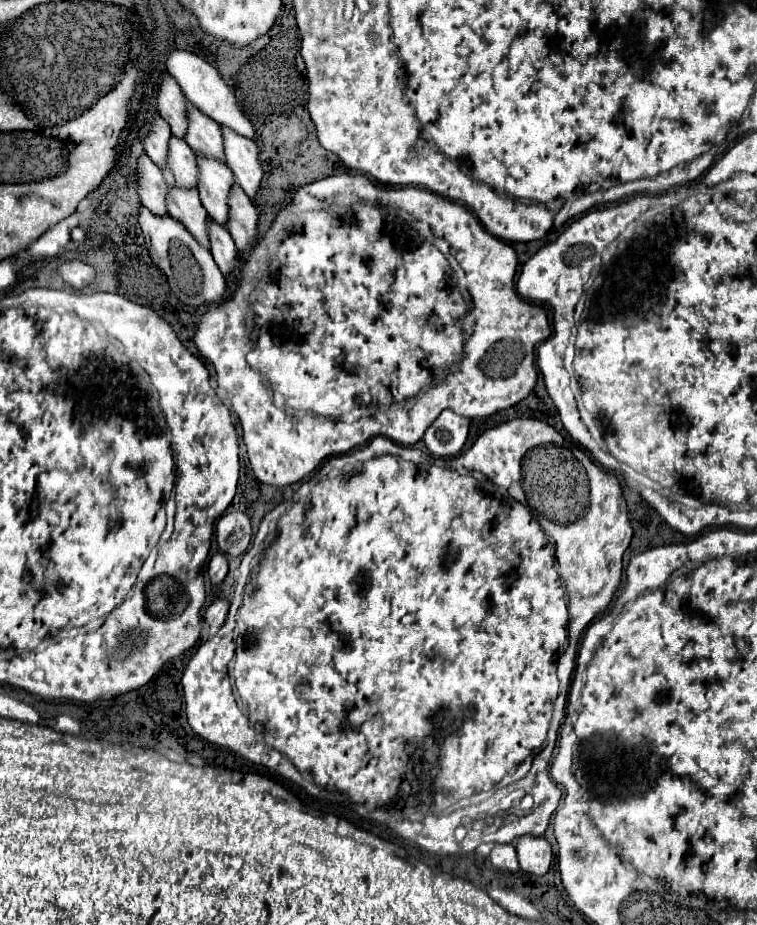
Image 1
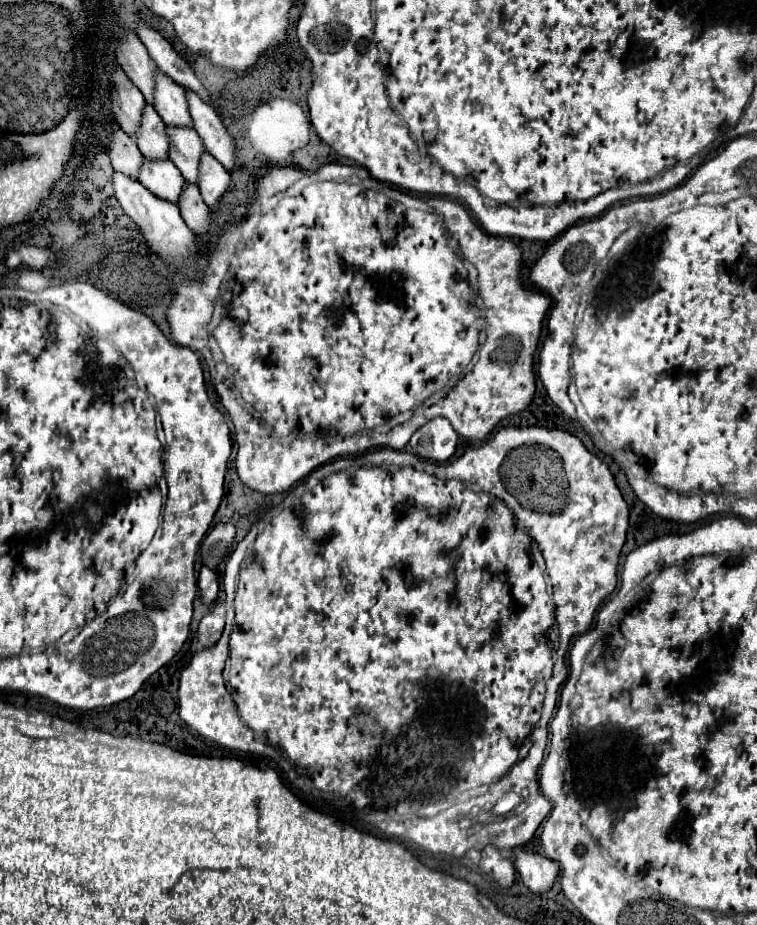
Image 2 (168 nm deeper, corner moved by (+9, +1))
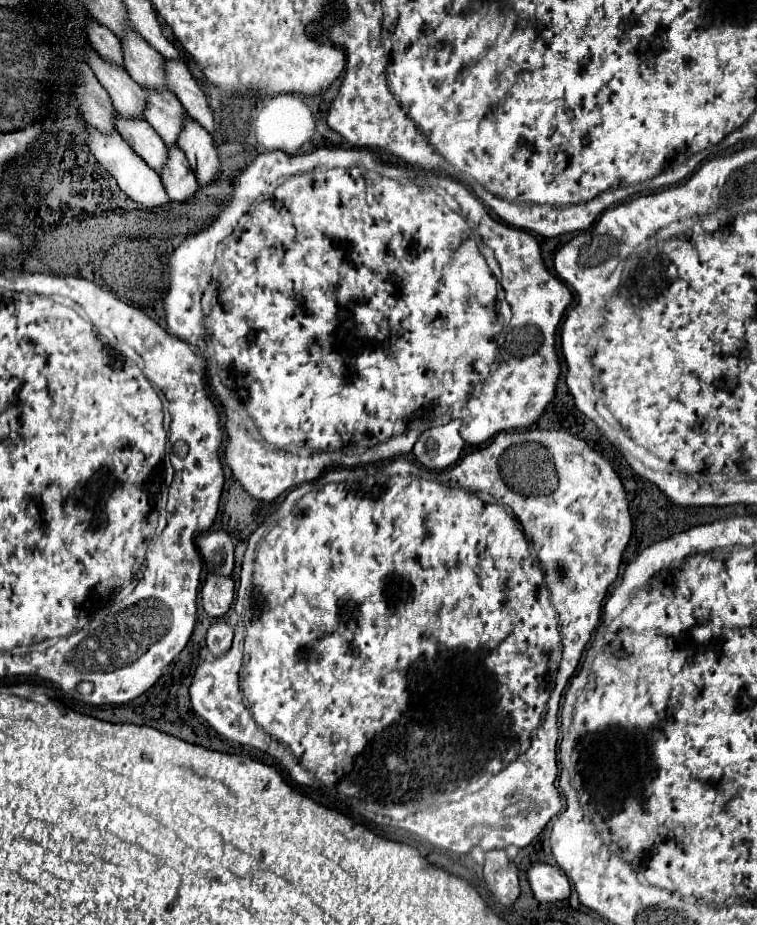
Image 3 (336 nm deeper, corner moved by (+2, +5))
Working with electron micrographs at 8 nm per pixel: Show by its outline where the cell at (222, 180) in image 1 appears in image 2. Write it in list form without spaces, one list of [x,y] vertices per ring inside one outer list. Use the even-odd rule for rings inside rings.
[[[166,125],[166,135],[170,139],[170,149],[168,149],[170,161],[180,169],[186,181],[198,183],[198,163],[200,163],[200,153],[204,151],[200,137],[196,137],[194,129],[170,127],[170,125]]]

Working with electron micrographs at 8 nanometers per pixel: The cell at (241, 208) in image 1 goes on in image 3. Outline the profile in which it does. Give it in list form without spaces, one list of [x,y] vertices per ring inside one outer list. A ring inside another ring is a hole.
[[[189,119],[185,123],[183,133],[179,135],[179,147],[187,155],[201,187],[215,181],[221,165],[219,153],[213,145],[213,137],[197,121]]]

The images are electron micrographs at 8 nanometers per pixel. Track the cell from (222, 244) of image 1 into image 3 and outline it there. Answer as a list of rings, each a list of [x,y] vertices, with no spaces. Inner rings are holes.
[[[169,147],[169,161],[161,171],[161,181],[171,201],[187,201],[199,191],[195,173],[191,173],[191,165],[185,153],[177,147]]]

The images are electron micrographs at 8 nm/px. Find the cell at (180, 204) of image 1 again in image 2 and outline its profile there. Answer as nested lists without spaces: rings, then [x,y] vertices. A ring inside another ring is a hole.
[[[144,159],[138,171],[138,181],[158,197],[164,197],[172,203],[178,201],[184,185],[184,177],[180,177],[180,171],[170,159]]]

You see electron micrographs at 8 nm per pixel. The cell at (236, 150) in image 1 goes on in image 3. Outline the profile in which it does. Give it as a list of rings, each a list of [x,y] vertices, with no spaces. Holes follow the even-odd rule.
[[[167,61],[167,85],[179,97],[181,105],[187,109],[189,117],[203,125],[211,135],[215,131],[215,119],[211,107],[207,103],[205,93],[201,91],[199,83],[189,73],[187,65],[181,61]]]

